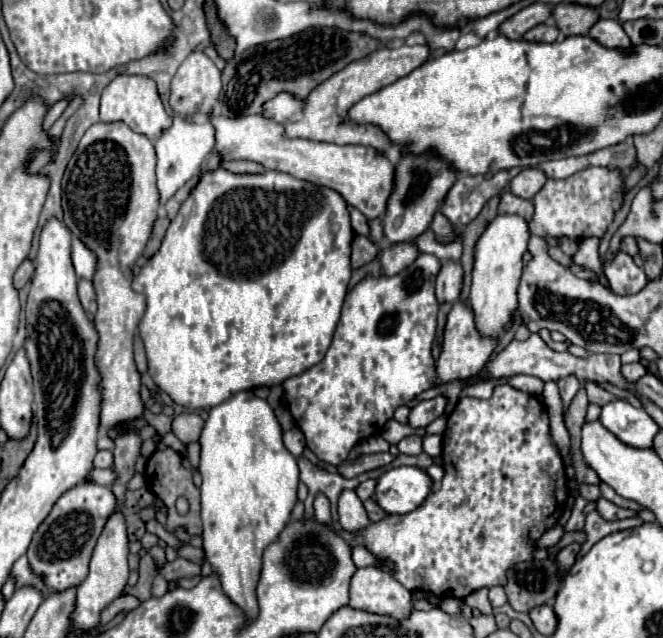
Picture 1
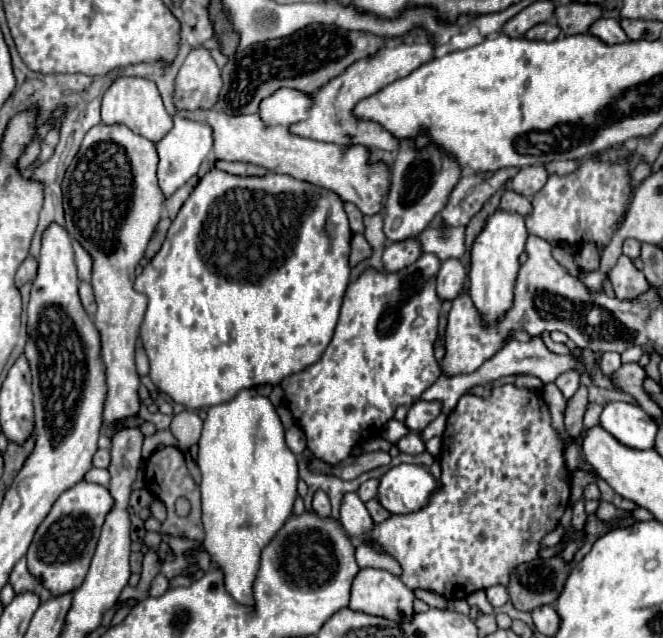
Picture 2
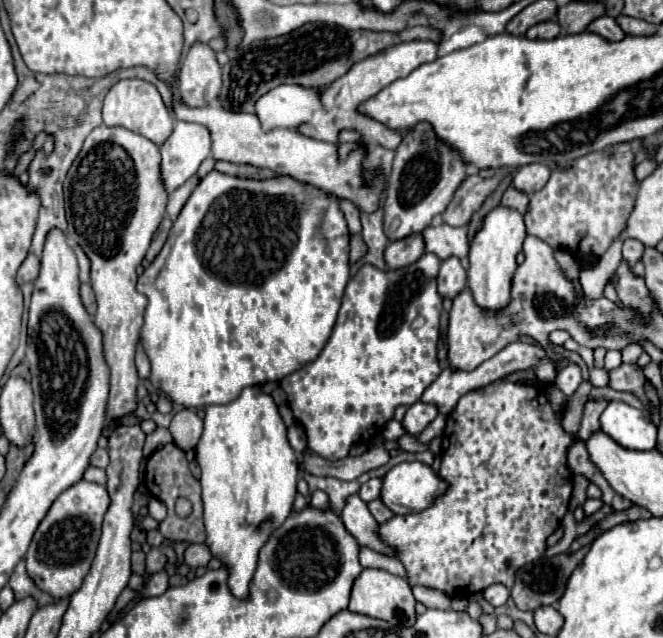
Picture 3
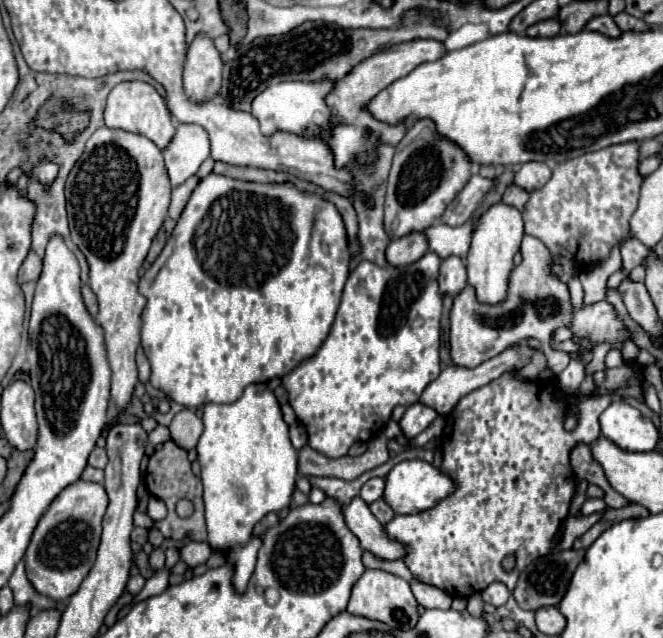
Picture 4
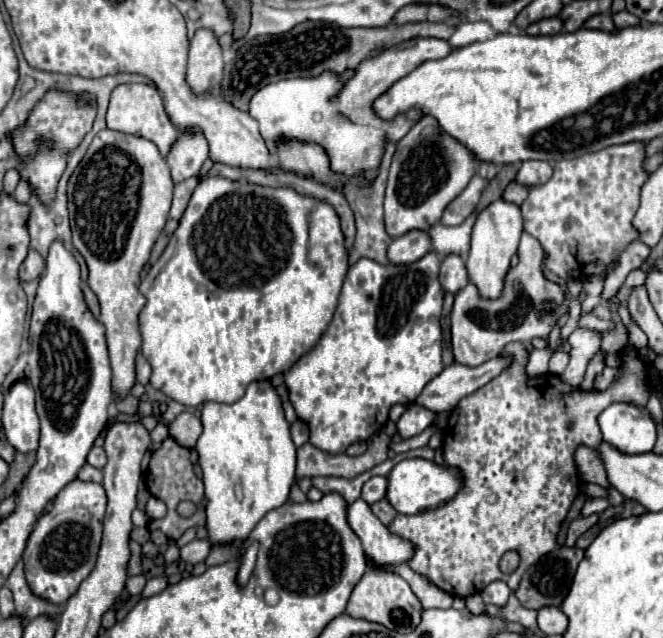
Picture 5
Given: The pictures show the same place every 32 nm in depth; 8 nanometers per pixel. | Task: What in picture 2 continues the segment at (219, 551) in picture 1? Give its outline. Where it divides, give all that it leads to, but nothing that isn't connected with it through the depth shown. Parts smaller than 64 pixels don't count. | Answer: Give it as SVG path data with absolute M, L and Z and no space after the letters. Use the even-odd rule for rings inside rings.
M254 388L238 392L232 400L212 406L204 420L198 442L198 468L201 473L201 506L204 522L204 550L212 564L224 574L226 592L242 606L254 606L254 580L260 568L262 548L278 534L292 514L298 484L296 456L284 444L282 422L268 398L256 394Z

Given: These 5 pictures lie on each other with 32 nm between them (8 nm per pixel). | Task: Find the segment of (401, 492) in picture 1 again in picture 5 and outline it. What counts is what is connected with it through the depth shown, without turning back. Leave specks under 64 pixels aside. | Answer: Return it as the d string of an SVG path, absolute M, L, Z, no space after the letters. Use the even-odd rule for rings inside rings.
M412 458L412 460L402 460L388 474L386 500L400 514L418 514L418 512L424 512L424 510L430 510L448 502L458 492L458 488L460 488L460 478L456 470L442 468L430 460Z

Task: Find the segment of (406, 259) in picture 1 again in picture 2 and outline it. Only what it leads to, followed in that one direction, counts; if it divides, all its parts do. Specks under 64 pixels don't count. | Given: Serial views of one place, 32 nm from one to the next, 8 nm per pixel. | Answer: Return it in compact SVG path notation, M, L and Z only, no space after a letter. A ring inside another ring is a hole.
M416 238L412 240L402 240L402 242L394 242L394 244L388 244L384 248L384 256L382 256L382 262L384 262L384 268L386 272L394 274L402 268L406 268L408 264L414 264L418 258L420 258L420 244Z

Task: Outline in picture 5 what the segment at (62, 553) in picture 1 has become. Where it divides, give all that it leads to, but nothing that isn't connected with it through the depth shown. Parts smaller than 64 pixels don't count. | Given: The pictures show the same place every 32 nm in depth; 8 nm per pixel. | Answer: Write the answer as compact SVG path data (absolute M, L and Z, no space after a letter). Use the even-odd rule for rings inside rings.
M74 480L58 492L48 512L38 518L22 556L26 580L36 596L62 604L92 572L98 546L102 542L102 518L106 512L106 502L108 500L102 484Z

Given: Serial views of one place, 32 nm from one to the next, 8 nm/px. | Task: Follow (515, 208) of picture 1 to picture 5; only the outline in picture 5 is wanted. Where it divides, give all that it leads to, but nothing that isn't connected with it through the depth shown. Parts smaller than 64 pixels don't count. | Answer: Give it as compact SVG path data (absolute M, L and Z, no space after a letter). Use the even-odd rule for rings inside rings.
M510 182L504 190L504 196L502 196L506 202L512 202L516 206L522 206L522 202L528 198L528 188L516 184L516 182Z

